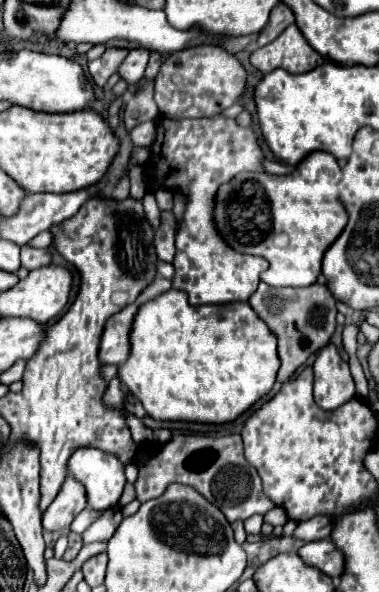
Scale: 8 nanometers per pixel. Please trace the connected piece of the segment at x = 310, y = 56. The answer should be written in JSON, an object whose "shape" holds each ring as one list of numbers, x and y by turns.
{"shape":[[292,24,274,42,254,50,250,62,262,74,272,72,274,68,284,68,292,74,304,74,320,66,324,58,306,42,296,24]]}

